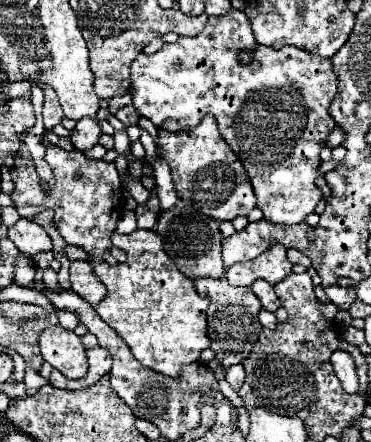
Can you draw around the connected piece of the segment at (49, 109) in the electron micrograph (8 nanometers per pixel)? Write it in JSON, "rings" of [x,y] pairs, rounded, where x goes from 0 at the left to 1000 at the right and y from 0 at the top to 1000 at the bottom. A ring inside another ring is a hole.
{"rings":[[[113,190],[113,213],[119,213],[119,285],[135,294],[167,271],[167,244],[156,235],[156,217],[146,217],[146,199],[129,199],[129,190]]]}

